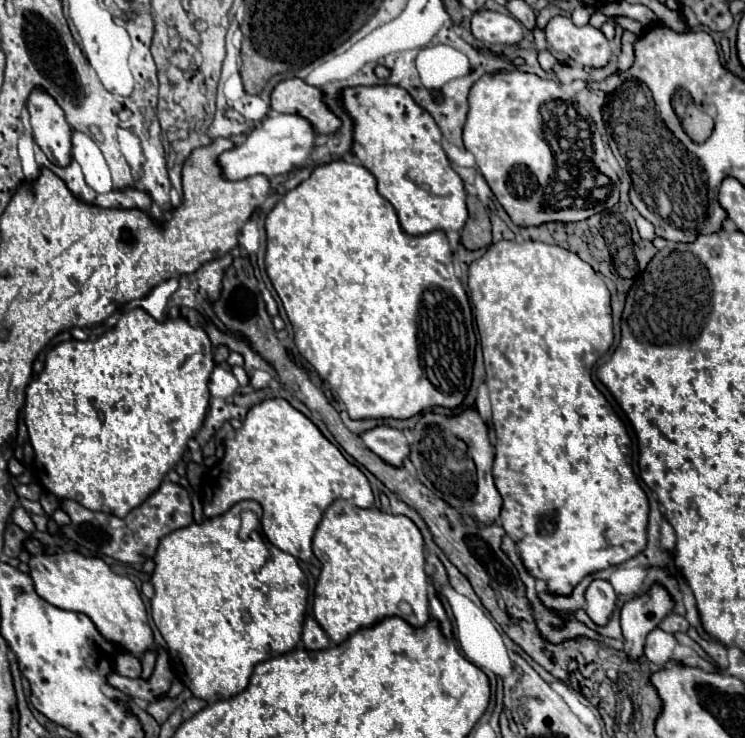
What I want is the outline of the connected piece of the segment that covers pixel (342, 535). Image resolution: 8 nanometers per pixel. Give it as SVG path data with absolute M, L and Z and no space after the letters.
M335 500L319 522L313 552L321 562L313 612L333 644L341 644L353 632L371 628L391 616L399 616L415 628L431 620L423 536L407 516L365 510Z

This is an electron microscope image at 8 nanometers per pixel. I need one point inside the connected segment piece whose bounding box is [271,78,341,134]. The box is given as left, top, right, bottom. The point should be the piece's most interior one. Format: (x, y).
(294, 95)

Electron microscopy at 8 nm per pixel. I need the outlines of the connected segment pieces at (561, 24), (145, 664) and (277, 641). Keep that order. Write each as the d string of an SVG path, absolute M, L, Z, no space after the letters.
M555 16L545 28L547 42L583 66L603 68L611 58L611 48L601 30L591 24L579 28L569 16Z
M152 650L147 651L144 654L143 658L141 659L141 663L142 663L141 678L148 679L152 675L155 667L155 662L156 662L155 652Z
M237 502L221 516L167 534L155 554L155 570L151 578L155 586L155 596L151 600L153 622L167 642L175 676L195 698L209 704L243 692L259 662L293 650L301 642L305 620L307 586L303 570L291 554L275 548L259 532L251 532L247 542L243 542L239 538L243 510L253 510L261 516L261 506L257 502Z

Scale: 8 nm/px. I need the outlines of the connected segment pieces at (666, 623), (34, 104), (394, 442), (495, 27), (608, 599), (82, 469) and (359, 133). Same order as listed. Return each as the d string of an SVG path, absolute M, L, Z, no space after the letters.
M667 614L667 616L663 618L663 622L659 624L659 628L661 628L661 630L665 630L665 632L671 632L671 634L675 634L675 632L687 632L689 622L687 622L683 616Z
M33 90L27 100L33 138L43 154L57 166L71 162L71 126L59 104L43 90Z
M377 426L361 436L363 444L375 452L385 464L391 464L395 468L405 466L405 460L409 458L409 442L403 436L403 432L393 430L389 426Z
M479 10L471 18L471 32L485 44L509 44L515 46L523 40L523 24L509 14Z
M593 580L591 586L587 588L585 600L587 600L585 604L587 616L599 626L607 624L609 616L615 610L615 600L617 600L617 594L613 594L613 586L605 580Z
M135 308L121 316L115 328L111 328L107 334L103 334L97 340L67 340L59 346L55 346L45 360L43 372L27 386L27 400L25 400L25 424L29 430L29 442L35 453L35 466L33 473L39 474L39 482L46 492L55 494L59 500L75 500L87 510L99 510L107 514L115 514L119 518L125 518L133 508L141 506L163 482L163 476L177 464L177 460L183 456L189 438L201 428L207 404L209 404L209 374L215 368L213 362L213 348L203 328L193 328L189 322L179 316L177 320L167 320L165 324L159 324L155 318L151 318L145 310Z
M387 84L347 88L343 90L343 102L355 120L355 156L377 178L377 190L393 204L401 228L409 236L421 236L433 230L461 230L467 220L465 188L463 180L451 168L451 162L443 152L443 134L439 132L435 120L431 120L431 116L427 116L427 112L423 112L423 108L419 108L403 88L389 88Z

